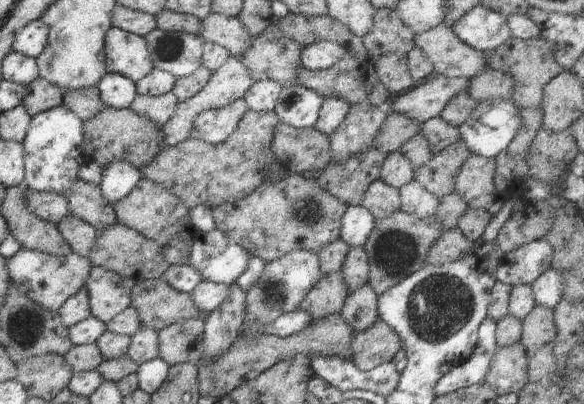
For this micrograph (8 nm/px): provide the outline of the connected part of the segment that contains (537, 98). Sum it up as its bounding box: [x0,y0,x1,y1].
[484,37,564,108]

